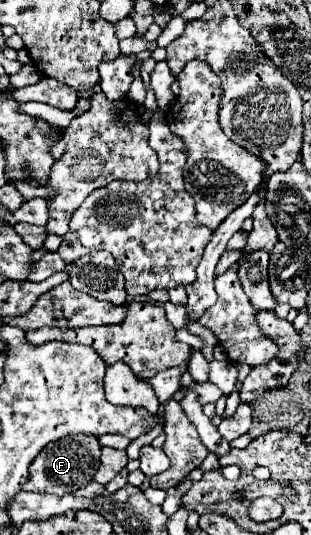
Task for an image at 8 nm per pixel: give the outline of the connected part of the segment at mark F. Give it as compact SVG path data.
M67 435L55 443L49 443L35 457L35 463L31 463L29 483L23 487L23 491L55 493L55 495L73 493L85 487L93 479L99 467L99 455L101 455L101 445L97 437L91 437L91 435Z

